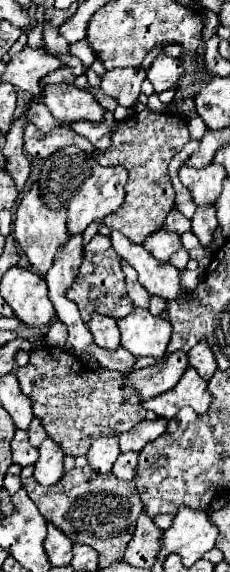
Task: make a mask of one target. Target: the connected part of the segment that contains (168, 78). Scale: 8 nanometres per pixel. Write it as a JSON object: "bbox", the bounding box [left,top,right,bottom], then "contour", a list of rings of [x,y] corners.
{"bbox":[147,56,181,92],"contour":[[[171,56],[157,58],[147,71],[147,79],[151,80],[155,92],[175,88],[179,76],[181,76],[181,66],[179,66],[177,58],[171,58]]]}

